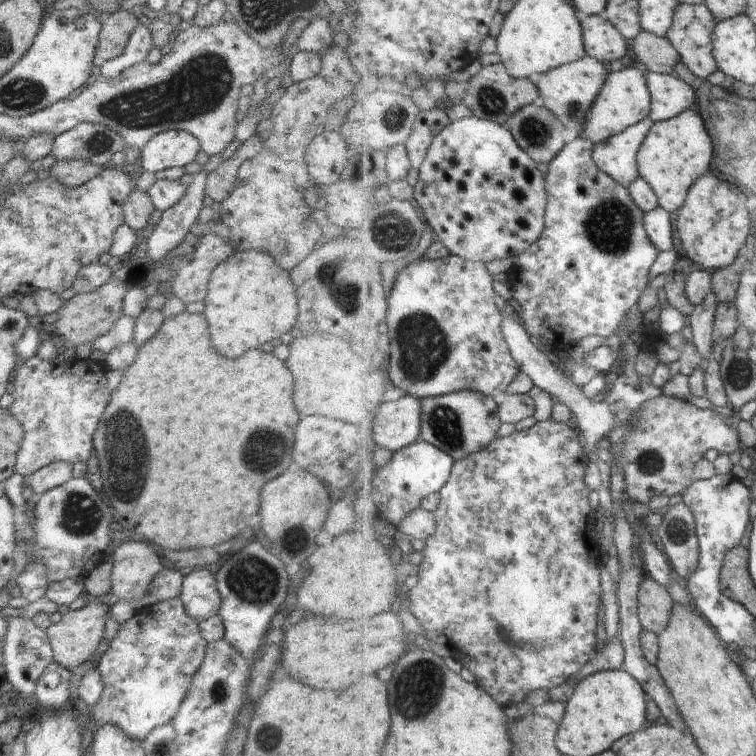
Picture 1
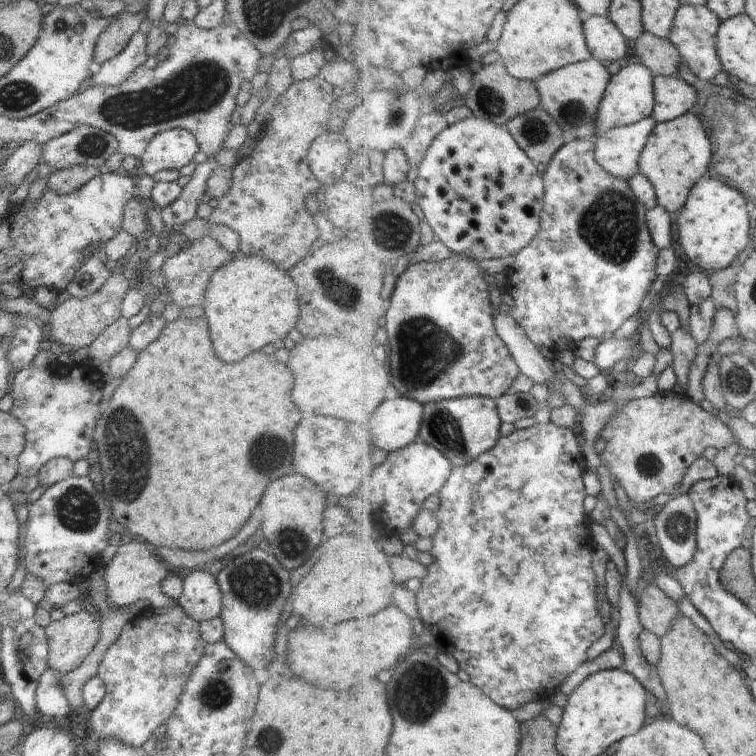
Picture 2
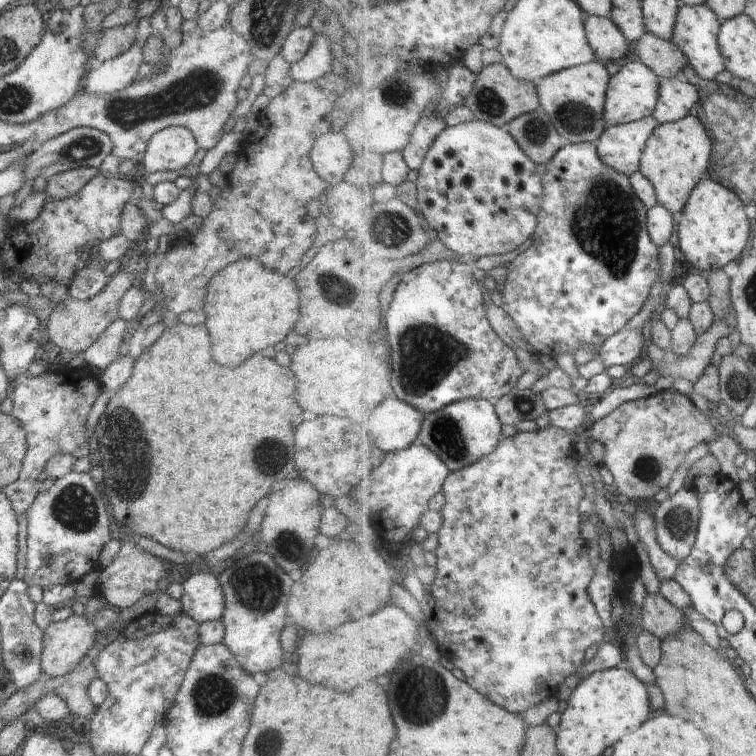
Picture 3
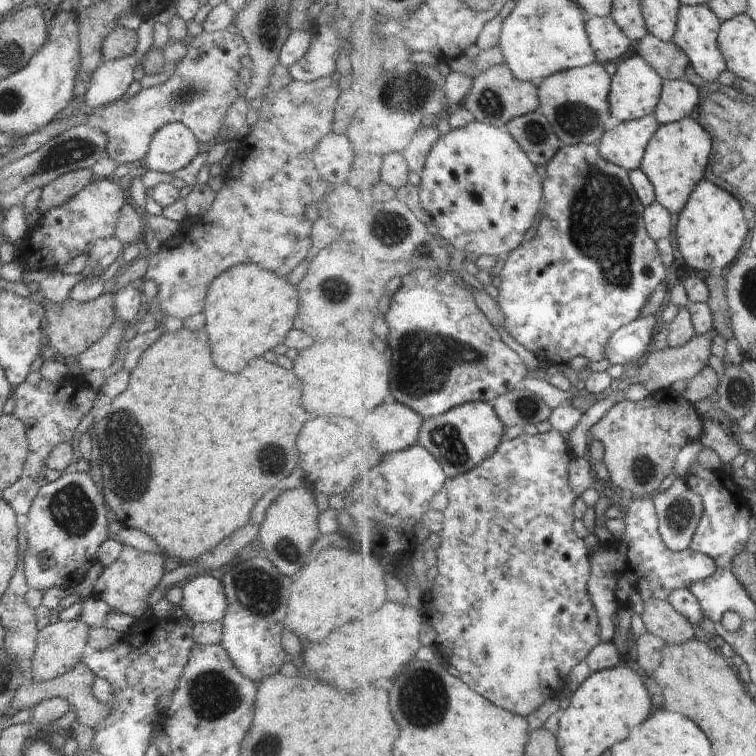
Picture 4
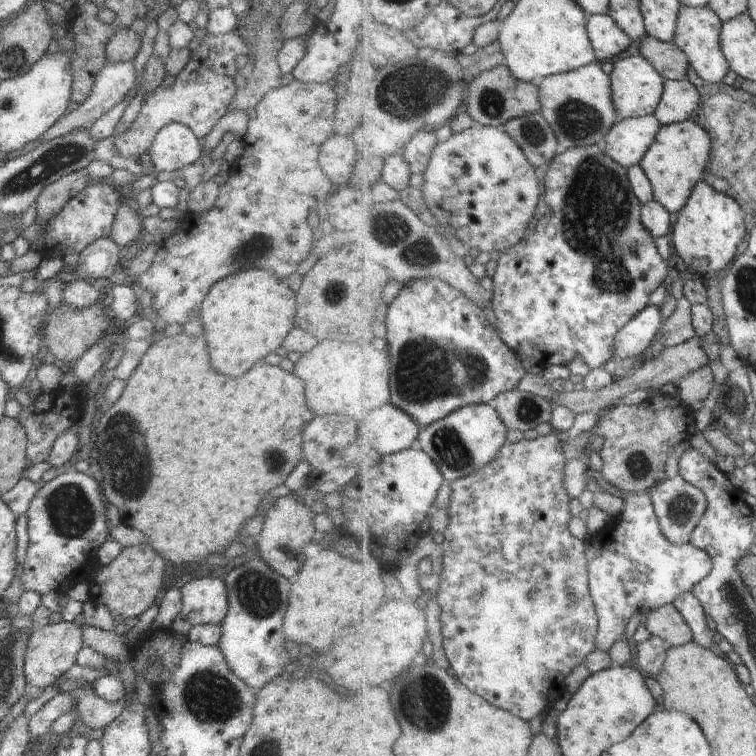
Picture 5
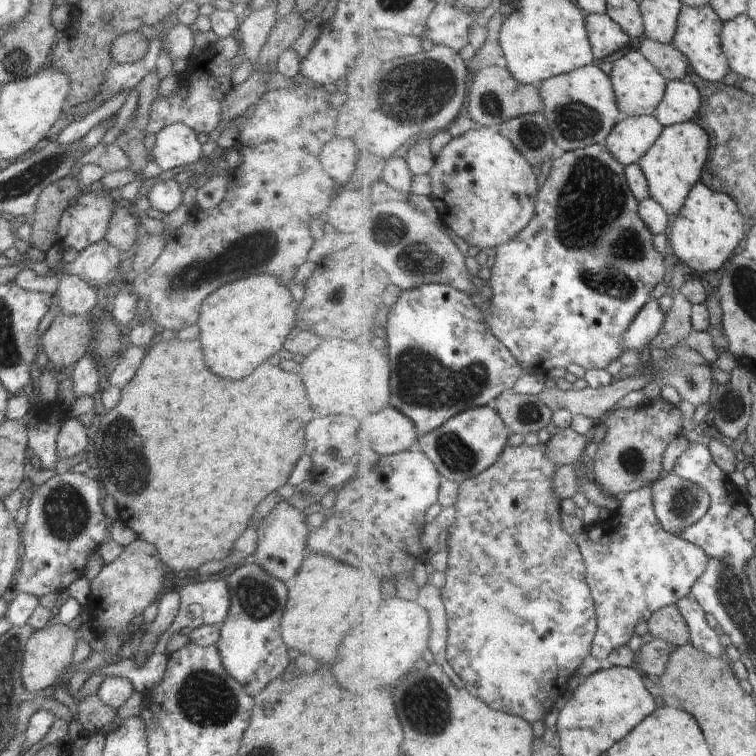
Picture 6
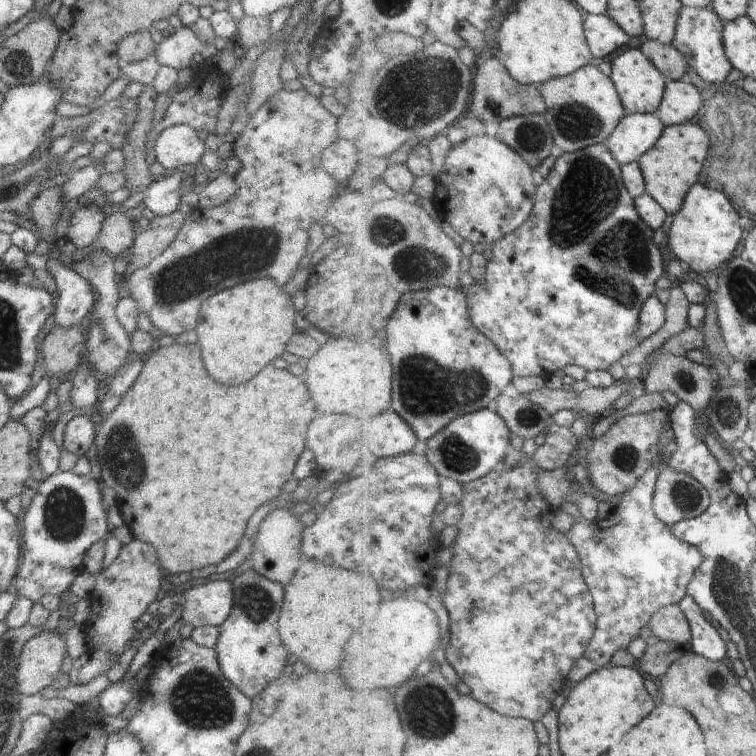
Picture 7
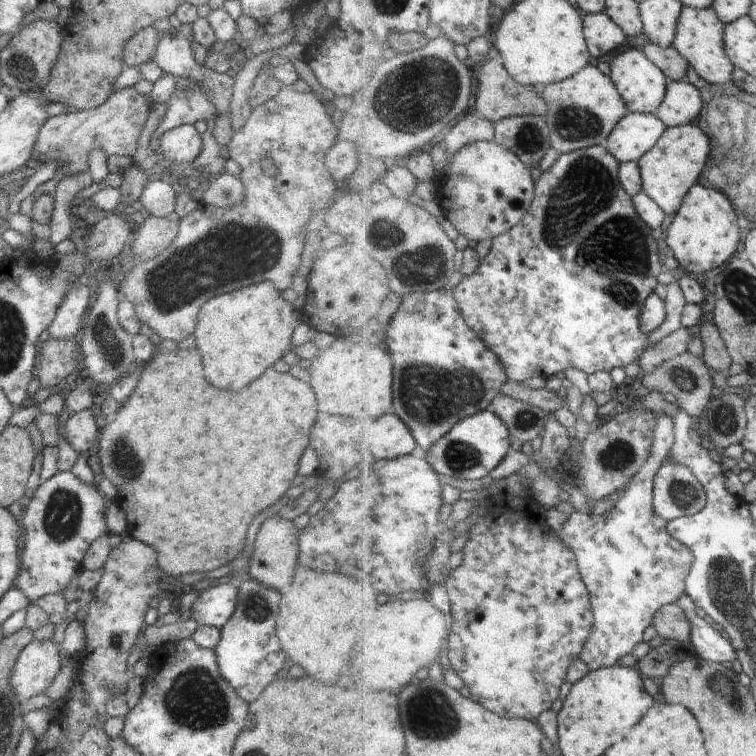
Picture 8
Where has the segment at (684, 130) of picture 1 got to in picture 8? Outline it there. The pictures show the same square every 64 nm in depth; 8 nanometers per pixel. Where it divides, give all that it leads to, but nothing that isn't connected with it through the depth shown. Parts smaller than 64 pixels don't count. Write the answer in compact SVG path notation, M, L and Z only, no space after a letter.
M697 123L677 127L667 127L661 141L639 161L643 174L644 191L648 193L667 212L677 215L681 212L685 198L694 185L704 176L704 168L708 168L706 158L711 156L712 141L710 136Z

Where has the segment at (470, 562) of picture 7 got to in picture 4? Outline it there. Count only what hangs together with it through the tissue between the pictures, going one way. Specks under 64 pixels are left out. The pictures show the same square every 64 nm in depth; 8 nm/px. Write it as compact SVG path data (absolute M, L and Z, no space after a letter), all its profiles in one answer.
M553 427L545 433L522 434L515 439L504 440L492 458L486 459L470 472L450 477L445 484L449 490L449 503L444 511L445 525L440 533L443 541L437 550L439 574L432 588L434 596L427 618L430 618L429 622L437 632L437 648L442 650L442 656L448 660L448 664L458 668L460 678L464 678L472 690L478 690L494 704L522 716L530 716L532 712L540 710L550 698L560 698L572 670L587 660L590 653L603 642L601 619L589 589L593 577L592 556L586 540L580 538L574 528L577 502L581 498L570 486L570 464L576 457L568 444L567 435Z

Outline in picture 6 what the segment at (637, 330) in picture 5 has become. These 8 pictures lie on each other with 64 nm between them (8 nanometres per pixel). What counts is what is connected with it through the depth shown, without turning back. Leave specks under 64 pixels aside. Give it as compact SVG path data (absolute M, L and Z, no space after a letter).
M652 299L626 331L623 338L626 352L641 353L662 332L666 319L667 314L658 299Z

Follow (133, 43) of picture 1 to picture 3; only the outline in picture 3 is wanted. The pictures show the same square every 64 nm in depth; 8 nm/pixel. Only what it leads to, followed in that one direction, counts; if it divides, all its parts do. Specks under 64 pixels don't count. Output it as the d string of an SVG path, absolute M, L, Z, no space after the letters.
M136 40L124 53L96 64L83 81L85 90L97 95L122 90L134 81L142 62L143 46Z

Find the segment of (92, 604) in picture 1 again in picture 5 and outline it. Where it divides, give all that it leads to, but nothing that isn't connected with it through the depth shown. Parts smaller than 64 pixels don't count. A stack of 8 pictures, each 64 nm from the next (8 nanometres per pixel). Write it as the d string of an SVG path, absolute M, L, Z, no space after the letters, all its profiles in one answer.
M54 619L41 629L33 629L26 648L25 679L29 686L44 689L54 684L60 677L76 664L77 654L82 650L82 627L80 621L67 622Z

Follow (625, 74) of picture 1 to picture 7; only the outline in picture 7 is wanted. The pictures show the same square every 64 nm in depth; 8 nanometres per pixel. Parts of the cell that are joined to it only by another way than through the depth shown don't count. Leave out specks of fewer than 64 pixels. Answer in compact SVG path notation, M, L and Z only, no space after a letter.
M630 49L615 59L611 77L616 83L622 102L629 113L658 113L669 82L662 71L646 56L642 49Z

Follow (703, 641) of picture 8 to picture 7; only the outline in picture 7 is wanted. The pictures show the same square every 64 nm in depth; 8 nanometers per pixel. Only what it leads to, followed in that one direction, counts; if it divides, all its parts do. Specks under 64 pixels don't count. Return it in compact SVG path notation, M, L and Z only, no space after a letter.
M689 595L679 605L689 618L693 630L693 650L713 661L728 660L728 642L722 638L718 628L708 622L698 601Z

